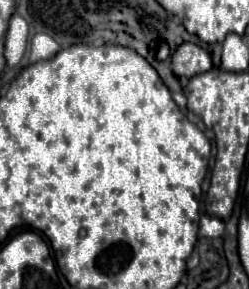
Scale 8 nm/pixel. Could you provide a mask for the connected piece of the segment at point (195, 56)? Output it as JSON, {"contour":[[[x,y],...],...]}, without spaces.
{"contour":[[[183,43],[173,53],[173,73],[177,77],[193,77],[211,69],[211,55],[195,43]]]}

